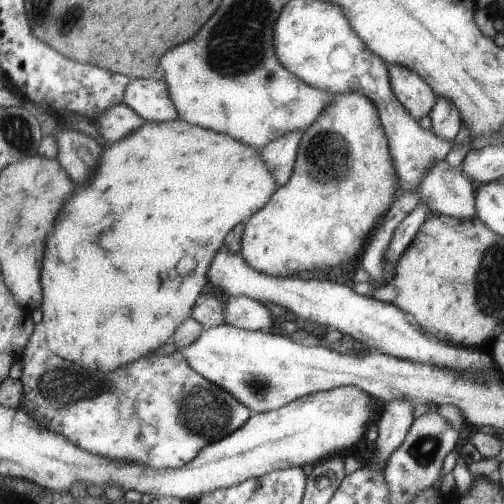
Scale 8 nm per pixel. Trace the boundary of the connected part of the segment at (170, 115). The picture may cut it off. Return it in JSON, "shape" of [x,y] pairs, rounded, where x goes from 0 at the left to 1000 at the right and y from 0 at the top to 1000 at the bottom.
{"shape":[[[317,155],[260,157],[244,183],[242,204],[284,240],[343,240],[349,220]]]}

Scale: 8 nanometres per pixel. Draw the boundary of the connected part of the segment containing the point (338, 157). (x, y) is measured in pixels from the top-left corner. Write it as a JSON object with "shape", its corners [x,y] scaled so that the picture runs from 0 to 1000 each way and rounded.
{"shape":[[[714,181],[661,185],[655,202],[599,262],[575,353],[494,433],[482,437],[476,512],[500,536],[538,550],[577,550],[605,536],[667,540],[679,522],[708,510],[722,468],[778,405],[786,355],[766,276],[736,198]]]}

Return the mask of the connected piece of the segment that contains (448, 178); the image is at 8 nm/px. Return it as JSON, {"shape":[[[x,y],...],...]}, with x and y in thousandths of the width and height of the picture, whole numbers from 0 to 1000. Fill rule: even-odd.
{"shape":[[[879,317],[849,335],[825,381],[831,399],[841,399],[859,423],[929,437],[944,431],[944,385],[935,363],[911,331],[889,329]]]}

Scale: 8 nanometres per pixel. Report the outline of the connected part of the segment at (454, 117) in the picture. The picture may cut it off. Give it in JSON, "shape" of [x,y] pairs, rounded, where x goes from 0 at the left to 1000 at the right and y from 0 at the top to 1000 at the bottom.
{"shape":[[[863,190],[863,208],[849,230],[855,236],[857,266],[879,278],[897,278],[915,254],[917,240],[907,214],[875,190]]]}

